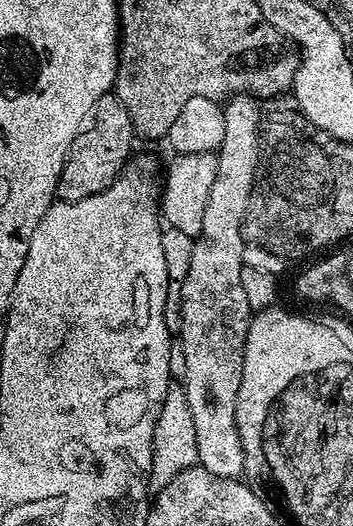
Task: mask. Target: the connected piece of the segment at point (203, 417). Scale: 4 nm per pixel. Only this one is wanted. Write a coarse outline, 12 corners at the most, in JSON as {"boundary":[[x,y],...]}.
{"boundary":[[260,103],[225,140],[181,284],[181,384],[199,465],[238,479],[237,392],[252,308],[243,217]]}

